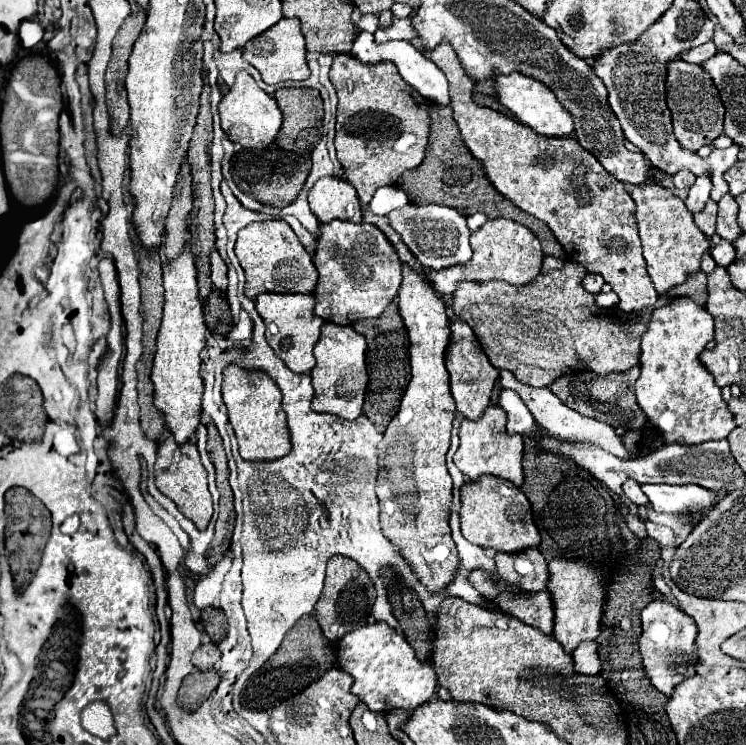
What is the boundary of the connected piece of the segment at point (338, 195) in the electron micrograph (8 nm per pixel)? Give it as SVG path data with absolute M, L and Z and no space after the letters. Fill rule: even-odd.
M338 177L318 179L308 193L310 209L320 219L320 223L330 223L334 219L362 223L362 207L356 189Z

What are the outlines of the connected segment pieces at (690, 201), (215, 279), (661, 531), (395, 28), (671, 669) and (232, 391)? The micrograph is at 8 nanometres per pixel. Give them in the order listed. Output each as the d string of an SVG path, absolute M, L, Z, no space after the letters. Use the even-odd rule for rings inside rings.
M708 173L696 177L694 185L690 187L688 199L686 199L686 207L688 207L692 213L696 213L698 209L702 209L702 205L704 205L706 199L710 197L710 189L712 189L712 181L710 181L710 175L708 175Z
M214 251L210 255L210 263L212 263L212 283L218 291L226 291L228 287L228 277L226 277L226 263L222 261L222 257L218 255L218 251Z
M644 521L646 523L646 529L648 529L648 537L658 541L660 547L678 547L676 543L676 537L674 537L674 531L670 527L662 527L662 525L656 525L652 521Z
M406 17L406 19L396 19L392 21L392 25L388 29L378 29L374 33L376 37L376 43L384 43L384 41L394 41L394 39L404 39L404 41L414 41L416 39L416 33L414 33L414 27L412 27L412 19Z
M652 601L642 609L642 635L640 635L638 647L644 659L646 675L650 677L652 685L660 693L672 695L676 685L696 675L696 665L698 665L698 657L694 651L696 635L698 635L698 629L694 625L694 619L672 603Z
M236 365L224 369L222 383L224 403L228 407L230 425L234 427L240 455L246 461L274 461L290 453L290 429L282 409L282 393L274 381L260 371L244 371Z

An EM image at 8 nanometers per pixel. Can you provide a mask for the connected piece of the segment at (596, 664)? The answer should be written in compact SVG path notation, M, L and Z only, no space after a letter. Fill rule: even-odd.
M582 641L574 653L574 665L576 665L576 671L580 673L586 673L586 675L596 675L602 667L602 659L598 655L598 643L596 641Z

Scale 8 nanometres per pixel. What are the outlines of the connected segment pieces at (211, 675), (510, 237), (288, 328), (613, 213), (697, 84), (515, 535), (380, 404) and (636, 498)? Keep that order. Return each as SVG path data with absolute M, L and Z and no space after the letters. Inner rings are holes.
M208 669L208 671L194 671L190 673L184 681L182 687L178 691L180 703L186 709L196 709L198 703L202 703L220 683L220 675L216 669Z
M488 219L484 227L480 227L478 231L472 233L470 243L472 243L474 255L466 265L454 265L450 269L426 273L432 287L440 295L444 295L448 301L452 299L452 293L454 293L458 281L502 279L502 281L506 281L510 285L522 287L522 285L532 283L534 277L540 275L540 267L542 267L542 259L544 259L540 241L536 239L536 235L528 227L524 227L524 225L520 225L520 223L512 221L512 219L492 219L492 221Z
M262 293L256 297L256 309L266 323L266 339L294 373L310 373L316 365L312 349L320 339L324 319L314 315L314 307L316 299L312 293Z
M442 43L438 49L434 49L434 55L430 59L444 71L444 75L450 81L450 99L454 109L454 119L460 127L460 133L464 137L464 143L472 151L476 159L484 163L486 175L492 181L492 185L510 199L516 207L522 211L528 211L530 215L544 221L560 245L566 251L568 261L578 261L586 267L588 273L600 273L606 283L612 285L614 293L620 297L618 307L622 311L638 311L644 307L652 307L658 301L658 293L650 281L650 275L646 271L646 261L642 257L640 237L636 229L636 217L634 217L634 201L624 189L624 183L620 183L614 175L606 173L602 163L586 151L574 137L546 137L536 135L536 131L514 117L508 117L500 111L494 111L490 107L480 107L472 101L472 81L466 77L462 67L458 65L454 49L450 45Z
M674 59L668 65L668 81L666 81L666 99L668 109L672 111L674 135L682 147L690 151L698 151L702 145L710 145L718 135L722 135L724 121L724 105L720 101L718 89L712 77L702 69L702 65L686 63L682 59Z
M482 477L482 481L464 483L460 527L470 543L490 547L502 553L518 553L530 547L538 547L540 543L540 533L534 525L530 501L510 481L498 477Z
M392 301L384 313L378 319L364 319L352 325L368 337L368 349L366 349L366 363L368 363L368 373L370 373L370 383L366 391L366 401L364 401L364 415L378 427L378 431L384 431L390 423L390 419L396 415L400 399L410 383L410 359L408 359L408 333L402 323L402 317L398 315L398 307Z
M628 479L628 481L622 485L622 491L624 491L624 495L626 495L632 503L636 503L636 505L648 505L646 495L644 495L640 483L636 483L634 479Z

